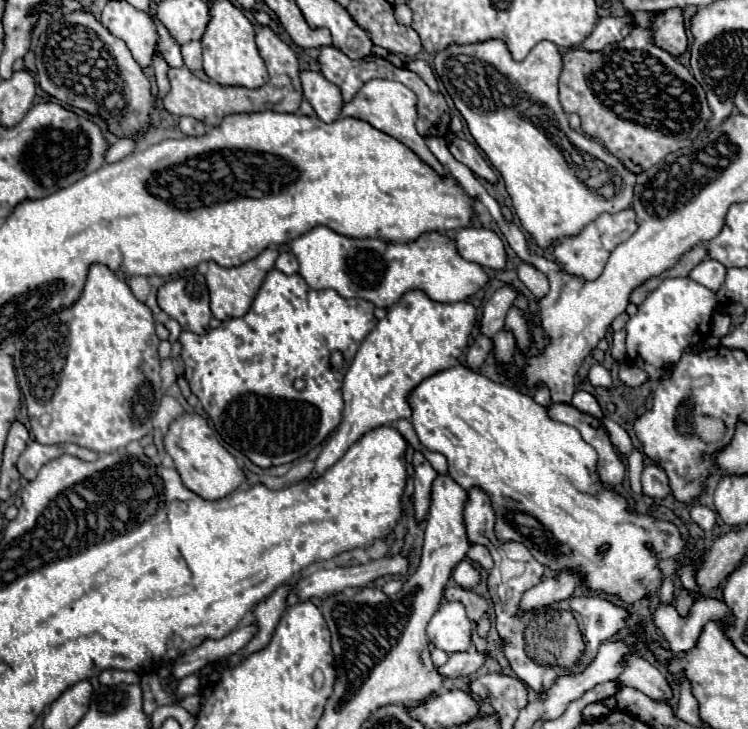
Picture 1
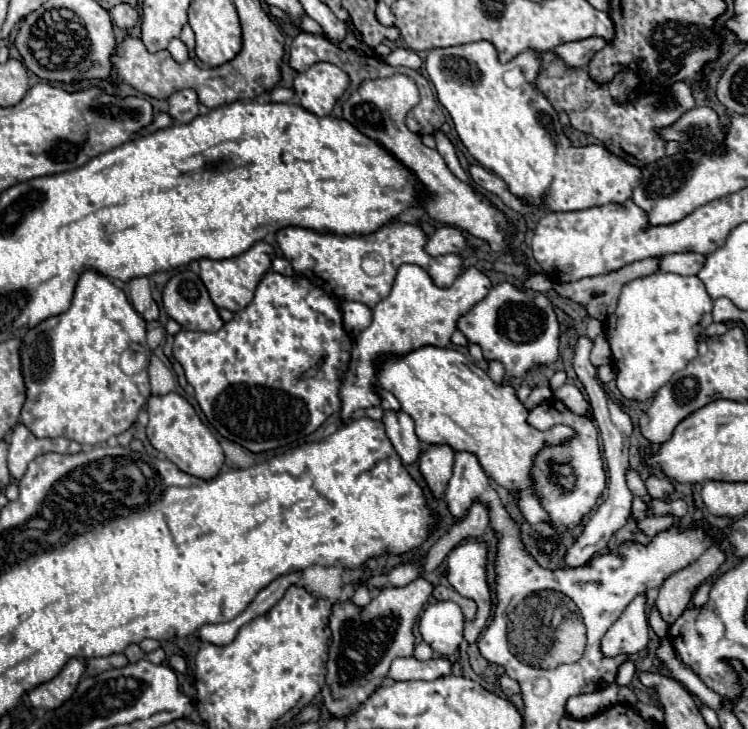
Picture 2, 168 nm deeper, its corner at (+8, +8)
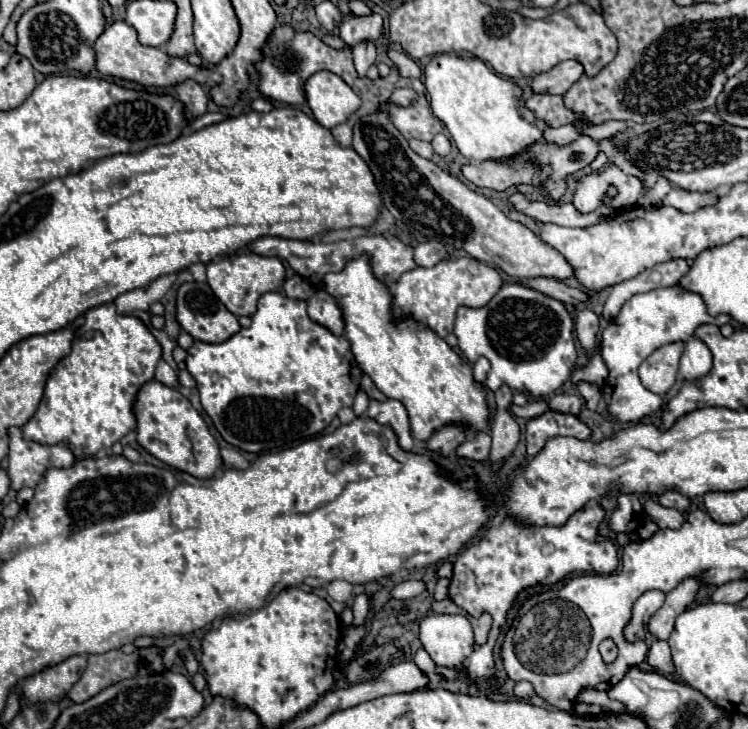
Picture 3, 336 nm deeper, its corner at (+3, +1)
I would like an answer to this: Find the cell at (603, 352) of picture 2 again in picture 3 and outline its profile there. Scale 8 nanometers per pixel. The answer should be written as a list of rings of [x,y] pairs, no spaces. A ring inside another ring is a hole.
[[[595,352],[589,360],[589,364],[585,368],[577,368],[571,376],[571,382],[573,384],[579,384],[579,382],[589,382],[589,384],[603,384],[607,378],[607,366],[603,364],[601,356]]]

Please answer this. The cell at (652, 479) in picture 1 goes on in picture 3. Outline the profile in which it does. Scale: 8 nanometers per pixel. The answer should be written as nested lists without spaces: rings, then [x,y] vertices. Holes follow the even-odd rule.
[[[665,492],[659,496],[659,504],[667,508],[675,508],[679,512],[685,512],[691,506],[691,500],[679,492]]]

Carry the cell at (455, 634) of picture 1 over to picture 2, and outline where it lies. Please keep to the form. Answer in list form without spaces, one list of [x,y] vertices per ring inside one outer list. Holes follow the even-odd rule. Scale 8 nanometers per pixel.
[[[436,601],[420,615],[420,635],[438,653],[452,655],[462,643],[464,615],[454,601]]]

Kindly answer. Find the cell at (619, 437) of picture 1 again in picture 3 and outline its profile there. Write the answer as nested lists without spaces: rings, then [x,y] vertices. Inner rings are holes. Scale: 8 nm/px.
[[[649,500],[645,504],[645,514],[651,522],[655,522],[659,528],[681,528],[681,524],[685,522],[683,514],[673,510],[673,508],[663,508],[659,502]]]

